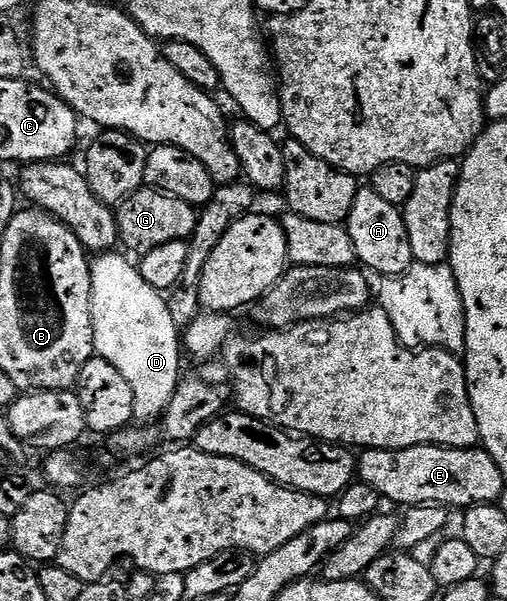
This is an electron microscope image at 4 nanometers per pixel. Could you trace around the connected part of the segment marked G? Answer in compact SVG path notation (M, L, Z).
M142 187L139 191L132 193L126 201L116 206L115 212L120 244L126 245L124 248L130 254L137 253L136 255L155 251L155 247L163 247L163 243L189 241L199 216L198 210L191 203L152 187Z

